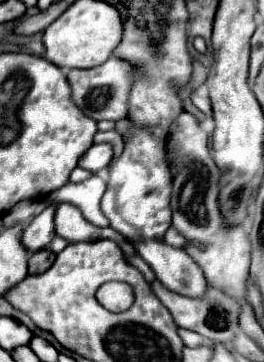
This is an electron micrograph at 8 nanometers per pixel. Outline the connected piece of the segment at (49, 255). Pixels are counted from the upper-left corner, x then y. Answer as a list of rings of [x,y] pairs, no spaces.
[[[41,250],[35,252],[29,260],[29,274],[41,274],[47,272],[47,268],[51,268],[51,264],[55,262],[55,254],[49,250]]]

